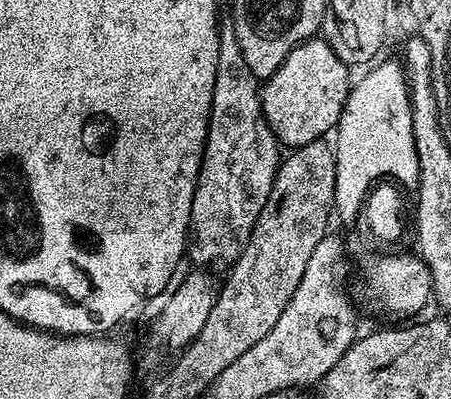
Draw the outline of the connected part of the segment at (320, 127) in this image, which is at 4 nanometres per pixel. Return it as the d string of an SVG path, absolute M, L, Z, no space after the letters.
M318 36L310 37L308 41L296 45L287 55L287 59L283 59L280 67L270 77L264 78L260 86L263 115L282 146L296 147L322 140L336 130L337 123L341 120L341 112L351 88L351 80L349 81L351 69L343 60L342 54L340 57L327 42L321 40Z

